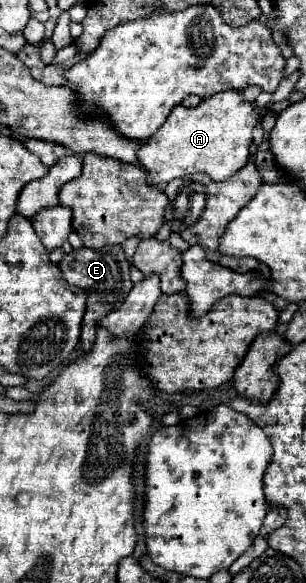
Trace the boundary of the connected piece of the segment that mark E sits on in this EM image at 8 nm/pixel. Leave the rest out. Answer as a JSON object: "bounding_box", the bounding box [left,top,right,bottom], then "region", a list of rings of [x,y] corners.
{"bounding_box":[60,245,132,327],"region":[[[104,245],[102,249],[88,249],[88,247],[74,249],[62,257],[60,269],[70,285],[76,285],[88,293],[96,293],[96,295],[88,295],[88,303],[86,303],[84,325],[88,327],[94,327],[102,317],[118,309],[118,305],[122,305],[122,301],[126,299],[126,293],[130,293],[132,289],[130,263],[124,257],[122,245]]]}

